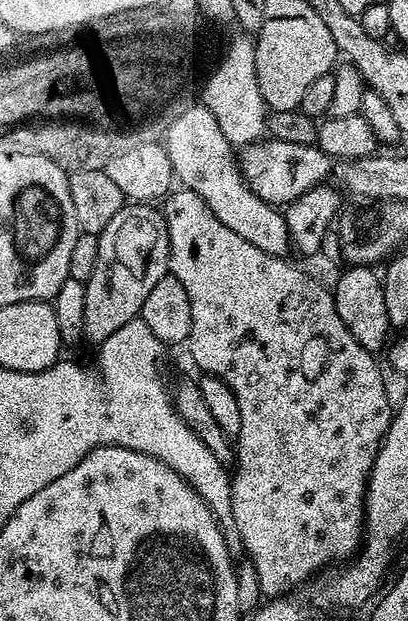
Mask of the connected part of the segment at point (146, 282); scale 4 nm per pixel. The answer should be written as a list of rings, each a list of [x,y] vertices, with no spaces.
[[[136,201],[126,202],[124,207],[107,221],[107,229],[103,229],[97,236],[99,241],[99,257],[95,261],[95,269],[89,279],[84,280],[85,292],[87,293],[87,305],[85,306],[85,326],[83,335],[86,340],[90,339],[93,345],[99,345],[115,333],[115,329],[123,329],[127,321],[138,318],[143,309],[143,301],[147,301],[147,293],[155,289],[155,281],[170,274],[169,269],[169,234],[165,224],[164,214],[157,211],[156,206],[149,203]]]

